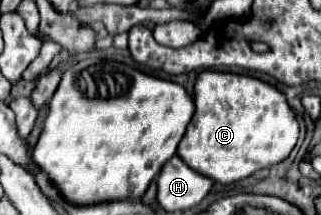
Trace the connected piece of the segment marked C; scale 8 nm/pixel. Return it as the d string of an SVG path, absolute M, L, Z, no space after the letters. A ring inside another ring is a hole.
M204 71L194 87L196 113L178 145L178 155L192 169L218 183L234 183L258 169L282 163L300 133L298 119L286 95L262 79L238 73Z

